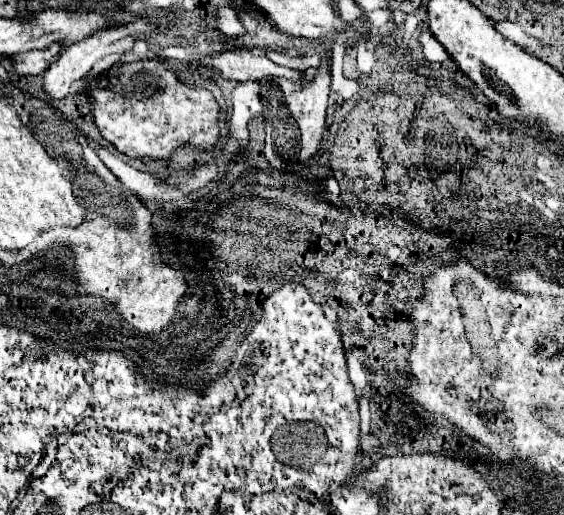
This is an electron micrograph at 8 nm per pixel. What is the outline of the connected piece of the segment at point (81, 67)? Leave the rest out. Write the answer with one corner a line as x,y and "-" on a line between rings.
138,20
138,22
128,24
128,26
122,26
122,28
108,28
108,30
100,30
100,32
94,32
94,34
82,38
80,42
68,46
66,52
60,56
60,60
48,68
48,72
42,78
42,90
50,96
52,102
66,98
70,94
72,84
78,82
80,78
84,78
98,60
102,60
108,54
124,54
124,52
128,52
132,48
132,42
136,38
152,36
154,30
156,30
154,24
144,22
144,20

